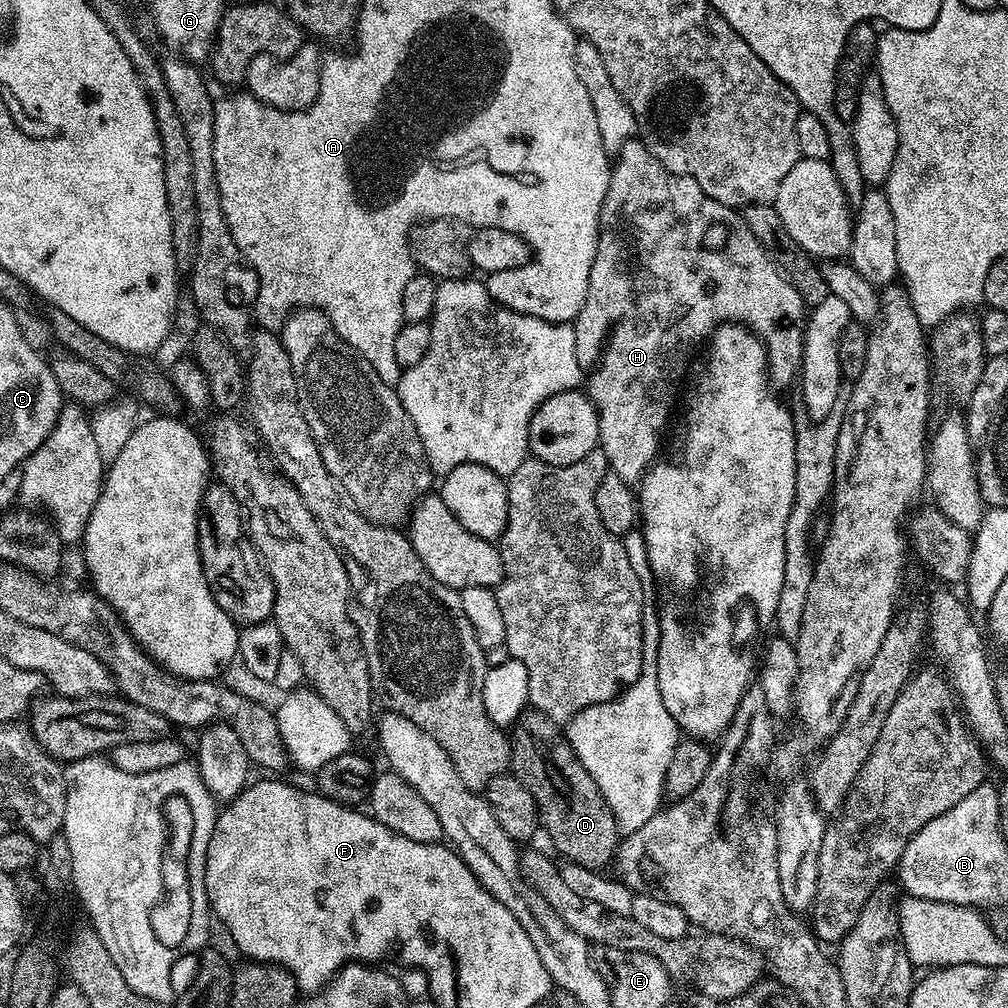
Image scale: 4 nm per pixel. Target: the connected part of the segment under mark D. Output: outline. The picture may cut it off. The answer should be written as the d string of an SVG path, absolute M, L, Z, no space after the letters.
M523 711L510 728L510 772L530 790L538 806L543 831L548 831L553 846L565 856L563 859L600 872L615 861L622 833L614 822L610 806L606 806L606 798L602 798L602 790L598 790L594 778L586 774L582 762L568 744L567 735L556 728L559 728L557 723L546 714Z

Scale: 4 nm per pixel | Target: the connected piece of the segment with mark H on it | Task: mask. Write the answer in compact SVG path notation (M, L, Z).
M634 138L630 142L626 142L626 146L622 146L620 152L615 153L614 163L611 165L608 173L608 189L606 190L606 198L600 202L600 233L598 234L598 242L596 243L596 253L594 254L594 262L590 266L590 282L586 290L586 302L582 302L582 310L576 315L574 327L576 330L576 337L574 338L574 346L578 350L578 362L580 368L584 372L584 379L586 381L586 395L591 400L592 405L596 407L596 413L600 419L600 439L598 441L599 451L606 454L608 459L608 467L611 472L618 474L618 478L622 478L622 482L629 486L639 485L640 479L643 478L644 473L652 467L654 461L657 459L656 451L660 448L660 435L664 432L664 427L668 424L668 415L672 412L672 407L676 404L676 395L680 392L680 383L684 380L684 371L688 368L688 363L692 360L692 355L696 352L696 347L703 345L705 341L711 337L712 333L716 331L716 327L725 322L734 324L745 324L755 332L756 336L762 343L764 343L764 350L768 353L768 379L777 389L784 388L788 383L795 381L800 375L800 359L802 358L802 350L804 349L804 326L806 323L806 305L804 299L798 294L798 290L794 290L794 286L784 277L784 273L777 268L776 263L768 257L768 253L764 251L764 247L758 242L758 238L754 238L754 234L750 234L750 230L744 225L743 215L739 211L728 208L722 202L718 202L714 198L710 198L702 190L702 186L698 186L698 182L694 182L694 178L689 176L679 176L670 170L666 170L666 166L662 166L662 162L658 162L658 158L654 158L654 154L650 154L650 150L644 145L643 140Z

